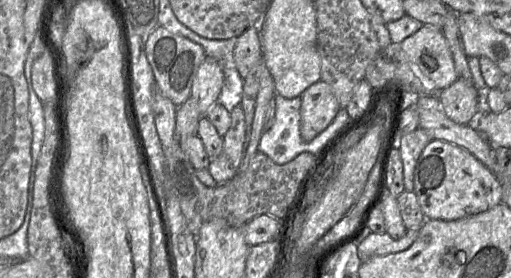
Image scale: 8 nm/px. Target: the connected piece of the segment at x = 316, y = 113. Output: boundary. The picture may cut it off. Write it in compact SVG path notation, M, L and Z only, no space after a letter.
M323 80L309 86L301 99L300 133L309 142L332 123L341 107L330 85Z

